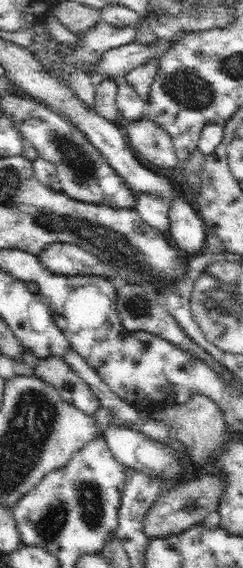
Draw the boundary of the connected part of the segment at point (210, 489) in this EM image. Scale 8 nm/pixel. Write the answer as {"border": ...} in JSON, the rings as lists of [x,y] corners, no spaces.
{"border":[[[223,473],[204,474],[188,482],[176,481],[153,501],[143,522],[144,533],[149,538],[168,537],[202,523],[207,514],[217,511],[221,496],[223,496]]]}

